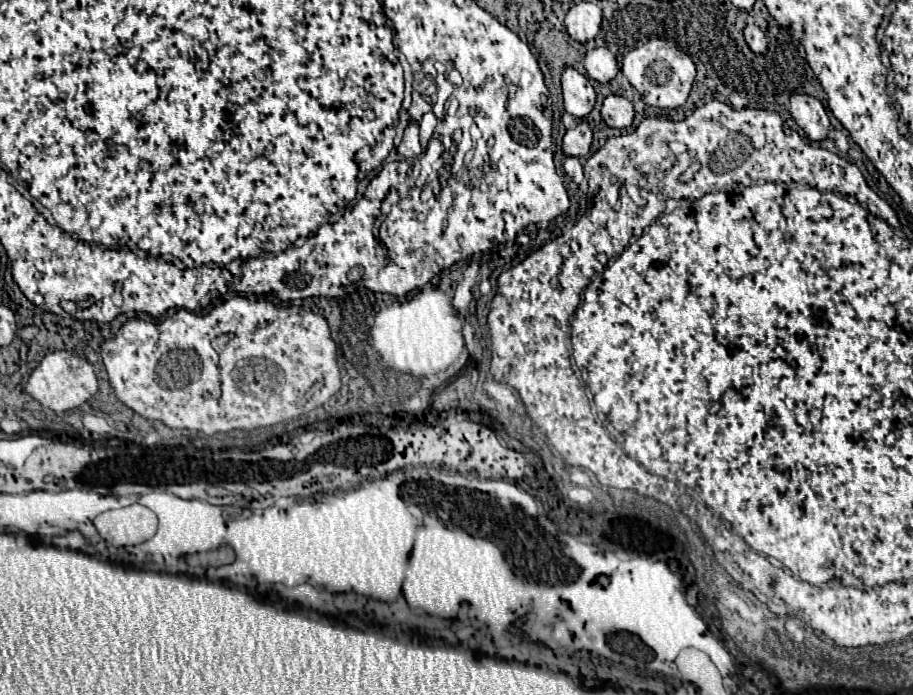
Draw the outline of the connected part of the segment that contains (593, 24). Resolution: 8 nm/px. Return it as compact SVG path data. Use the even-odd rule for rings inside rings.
M582 1L570 7L564 27L568 35L578 43L590 43L600 31L602 23L602 9L594 1Z

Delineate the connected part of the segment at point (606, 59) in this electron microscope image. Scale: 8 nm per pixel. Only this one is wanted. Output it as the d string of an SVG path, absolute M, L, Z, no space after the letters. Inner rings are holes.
M596 47L586 53L584 67L590 79L598 83L610 83L618 73L616 57L608 51L608 47Z

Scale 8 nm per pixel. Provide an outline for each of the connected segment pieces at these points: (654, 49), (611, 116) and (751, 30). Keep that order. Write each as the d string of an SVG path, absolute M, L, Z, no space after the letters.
M650 39L648 43L624 55L622 73L630 81L630 85L640 93L646 105L660 107L660 109L674 109L686 103L690 87L696 77L696 67L692 59L674 41Z
M608 95L604 99L602 105L602 119L608 127L616 127L616 129L626 129L632 125L634 119L634 107L628 99L620 97L620 95Z
M748 25L748 27L744 29L744 37L746 37L748 47L750 47L756 55L766 55L766 51L768 51L768 39L766 39L766 35L764 35L756 25Z

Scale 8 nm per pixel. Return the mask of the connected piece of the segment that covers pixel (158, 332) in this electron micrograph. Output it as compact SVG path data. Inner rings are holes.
M232 297L232 299L216 305L206 315L196 315L196 313L192 313L188 309L180 308L176 313L172 313L172 315L160 319L160 321L128 319L118 329L116 335L112 335L110 339L104 339L100 343L100 357L102 357L102 363L106 367L106 373L108 373L108 379L110 379L110 385L114 389L116 397L126 407L130 407L132 411L136 411L144 419L158 419L158 421L166 423L168 427L172 427L172 429L202 431L206 435L212 435L212 429L216 429L216 433L220 433L220 429L252 431L252 429L258 429L258 427L270 427L270 425L282 423L286 419L300 417L300 415L324 405L340 389L340 369L338 369L338 361L336 361L336 343L332 341L330 327L328 327L326 319L320 313L304 311L302 307L296 307L296 305L278 307L278 305L270 303L270 301L250 301L246 297Z

